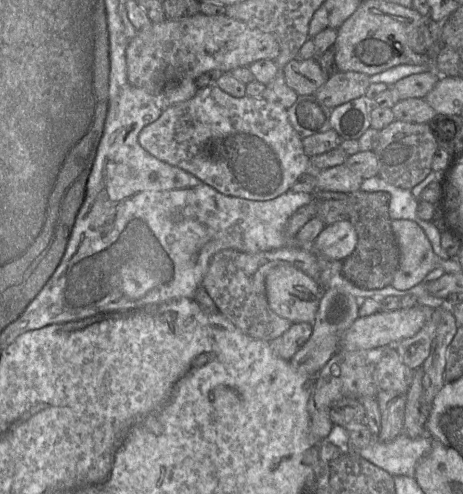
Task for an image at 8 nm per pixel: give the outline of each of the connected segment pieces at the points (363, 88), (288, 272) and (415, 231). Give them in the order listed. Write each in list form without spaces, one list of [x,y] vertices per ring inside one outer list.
[[[355,71],[340,72],[329,77],[313,95],[325,106],[335,107],[358,97],[365,96],[369,87],[370,77]]]
[[[281,264],[269,272],[265,285],[273,312],[293,324],[313,324],[325,291],[318,281],[292,264]]]
[[[391,219],[391,227],[399,248],[399,265],[391,285],[398,290],[407,290],[421,283],[430,271],[439,268],[440,257],[434,253],[424,230],[416,222]]]

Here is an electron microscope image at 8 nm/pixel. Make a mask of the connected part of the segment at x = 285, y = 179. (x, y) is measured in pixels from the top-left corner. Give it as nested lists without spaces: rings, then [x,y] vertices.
[[[216,85],[199,89],[195,96],[187,101],[166,105],[161,116],[145,126],[138,136],[140,146],[160,161],[186,171],[223,195],[255,201],[268,201],[287,193],[302,174],[311,171],[310,158],[304,152],[302,141],[303,139],[289,122],[287,109],[274,105],[264,98],[233,97]]]

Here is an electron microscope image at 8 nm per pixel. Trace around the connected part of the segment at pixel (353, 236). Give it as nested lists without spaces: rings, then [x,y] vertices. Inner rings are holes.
[[[348,220],[327,225],[314,241],[312,251],[317,256],[343,261],[349,257],[357,245],[357,233]]]

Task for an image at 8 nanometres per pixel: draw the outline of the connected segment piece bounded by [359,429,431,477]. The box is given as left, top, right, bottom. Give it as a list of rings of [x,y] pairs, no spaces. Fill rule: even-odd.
[[[426,431],[423,432],[421,436],[416,438],[410,438],[404,434],[400,433],[396,438],[389,442],[382,442],[373,437],[371,443],[363,448],[359,455],[366,459],[367,461],[373,463],[374,465],[382,468],[392,476],[409,476],[414,477],[415,469],[420,461],[429,451],[431,450],[431,437]]]

